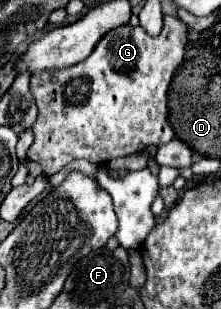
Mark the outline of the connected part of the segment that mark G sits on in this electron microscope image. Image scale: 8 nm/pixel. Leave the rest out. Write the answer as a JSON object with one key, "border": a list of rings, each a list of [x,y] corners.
{"border":[[[164,16],[164,26],[158,36],[150,36],[142,26],[124,24],[110,30],[80,64],[66,68],[64,72],[52,72],[52,76],[32,76],[30,92],[38,106],[38,118],[32,126],[34,142],[28,150],[28,160],[40,164],[46,176],[54,176],[72,160],[84,158],[94,164],[106,164],[112,158],[138,154],[152,144],[168,144],[174,138],[168,124],[168,90],[174,72],[184,60],[186,42],[188,26],[176,16]]]}

